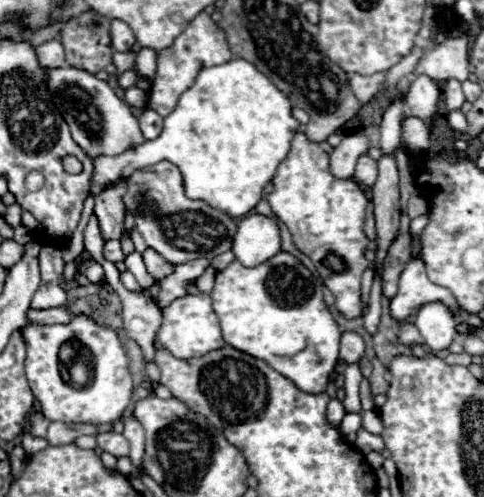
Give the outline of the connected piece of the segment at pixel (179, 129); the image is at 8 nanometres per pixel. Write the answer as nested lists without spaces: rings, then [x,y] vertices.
[[[231,59],[223,65],[203,67],[193,83],[177,101],[173,113],[165,117],[165,127],[161,135],[153,141],[145,141],[137,147],[129,147],[127,151],[115,157],[95,159],[93,175],[91,175],[91,195],[99,195],[105,187],[117,185],[121,179],[127,179],[133,171],[149,167],[151,163],[171,161],[175,163],[185,179],[185,193],[191,199],[201,199],[215,209],[233,215],[235,219],[245,217],[255,205],[261,201],[265,187],[273,181],[279,163],[291,151],[291,139],[299,129],[299,121],[293,117],[291,99],[281,93],[265,75],[257,71],[257,67],[245,59]]]

